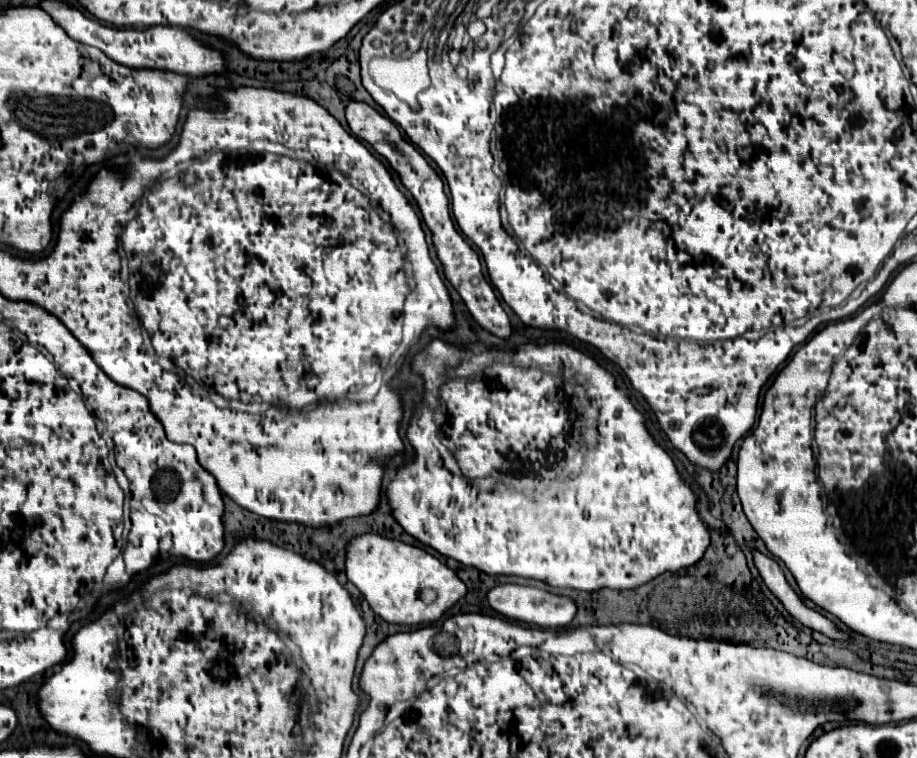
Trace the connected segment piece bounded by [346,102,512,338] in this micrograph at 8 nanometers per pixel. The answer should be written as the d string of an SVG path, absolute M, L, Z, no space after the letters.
M350 102L346 108L346 120L348 126L352 130L352 134L358 140L368 142L382 158L388 160L388 164L392 166L392 170L400 176L400 182L404 184L404 188L414 196L422 218L426 222L426 226L432 232L432 242L436 248L436 254L442 262L444 274L448 278L448 282L458 290L458 294L462 296L462 300L466 302L470 314L474 316L474 320L486 328L488 332L492 332L498 338L508 338L512 328L510 328L510 320L500 304L500 300L496 298L492 286L486 282L486 278L482 276L482 266L480 266L480 258L478 254L470 248L470 244L466 244L466 240L462 238L460 232L456 232L452 218L450 218L450 210L448 210L448 198L444 194L444 184L442 178L436 174L436 170L426 162L424 154L408 140L402 138L400 130L396 128L396 124L392 120L388 120L384 114L376 112L372 106L364 104L364 102Z

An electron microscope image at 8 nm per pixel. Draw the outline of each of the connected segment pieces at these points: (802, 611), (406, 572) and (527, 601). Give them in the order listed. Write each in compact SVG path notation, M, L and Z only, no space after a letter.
M754 552L754 564L756 564L756 568L760 570L760 576L762 576L762 580L766 582L766 586L772 590L772 594L784 604L784 608L786 608L796 620L800 620L800 624L810 626L812 630L818 630L818 632L822 632L822 634L826 634L828 638L834 638L834 640L836 640L836 638L848 638L848 636L840 634L840 632L834 628L834 624L832 624L830 620L826 620L822 614L810 610L808 606L804 606L804 602L802 602L800 596L790 588L790 584L786 582L786 578L784 578L780 566L778 566L774 560L770 560L768 556L764 556L764 554L760 554L760 552Z
M362 534L348 542L346 576L364 594L370 608L390 624L418 626L438 622L466 594L464 582L438 558L418 546L378 534Z
M498 584L486 594L486 600L488 600L490 608L496 610L498 614L502 614L502 616L506 616L510 620L526 622L526 624L540 626L540 628L564 628L576 616L576 606L574 606L574 602L570 598L556 596L556 594L550 594L546 590L540 590L540 588L532 588L532 586Z

